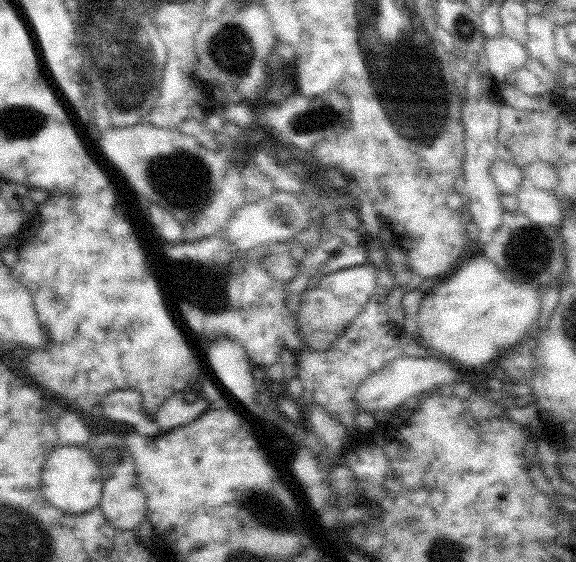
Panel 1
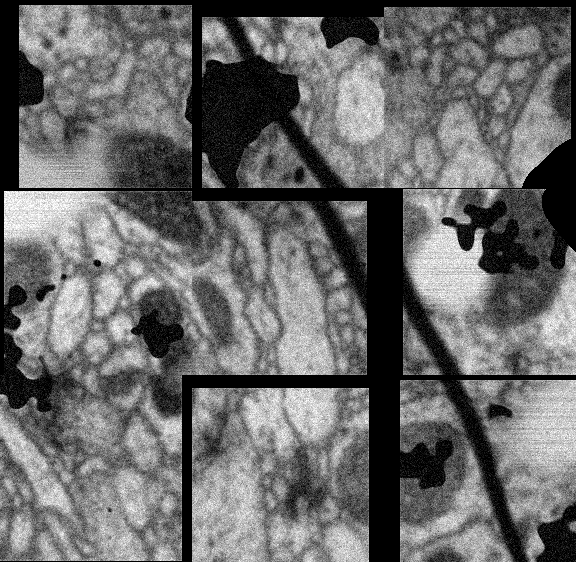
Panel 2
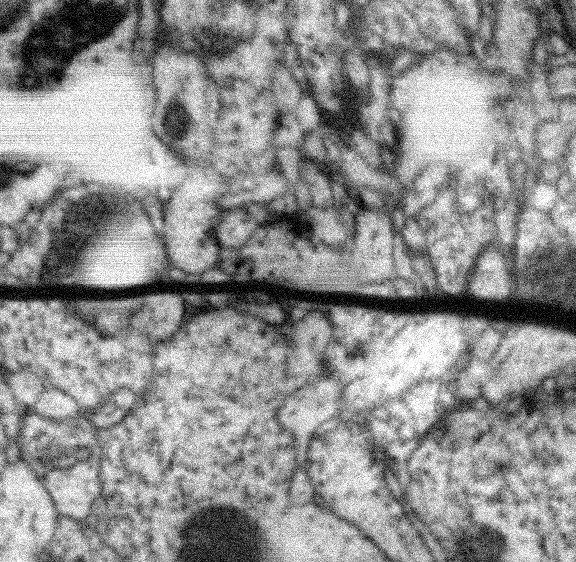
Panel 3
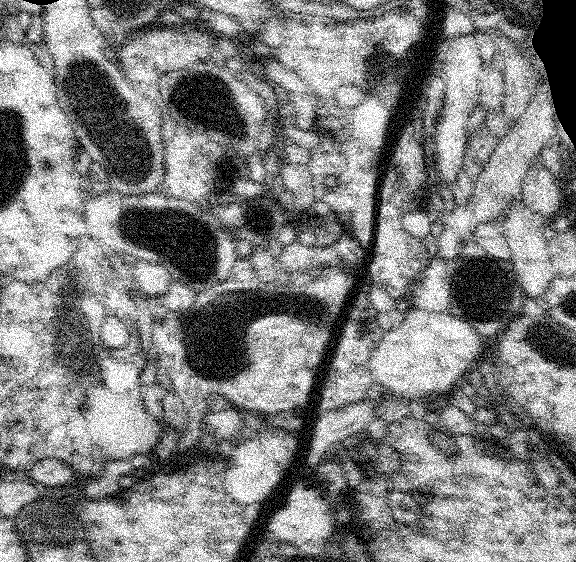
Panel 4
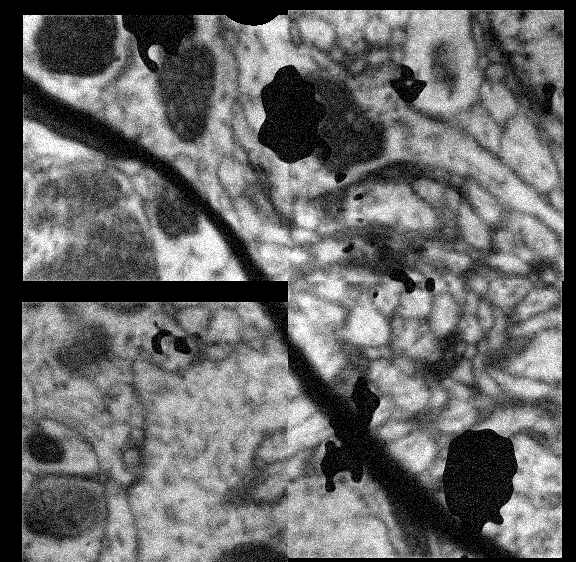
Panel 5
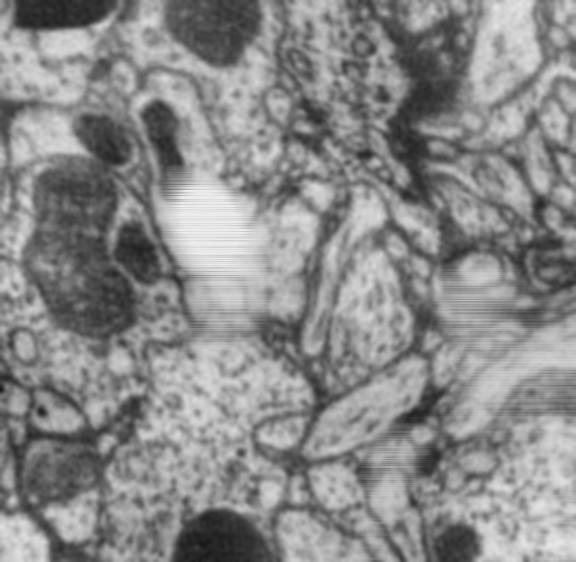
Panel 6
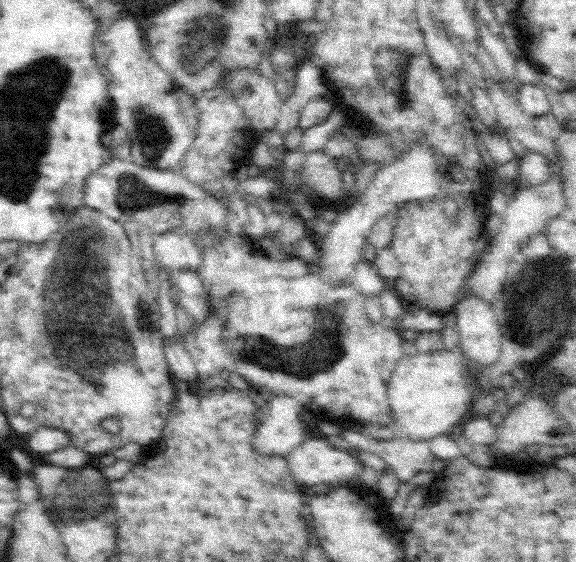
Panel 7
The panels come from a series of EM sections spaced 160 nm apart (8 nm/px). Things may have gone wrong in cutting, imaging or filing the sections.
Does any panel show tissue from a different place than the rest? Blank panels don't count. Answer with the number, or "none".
2

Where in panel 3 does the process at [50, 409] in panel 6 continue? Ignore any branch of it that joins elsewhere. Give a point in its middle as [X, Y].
[56, 403]

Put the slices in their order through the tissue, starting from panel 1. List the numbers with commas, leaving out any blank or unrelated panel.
1, 4, 7, 3, 6, 5

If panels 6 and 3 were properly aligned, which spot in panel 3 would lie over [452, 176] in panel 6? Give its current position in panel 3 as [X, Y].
[441, 194]

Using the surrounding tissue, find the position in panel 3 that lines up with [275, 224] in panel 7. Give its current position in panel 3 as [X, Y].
[318, 211]

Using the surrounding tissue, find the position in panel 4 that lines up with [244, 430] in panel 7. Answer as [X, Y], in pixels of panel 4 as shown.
[235, 450]

